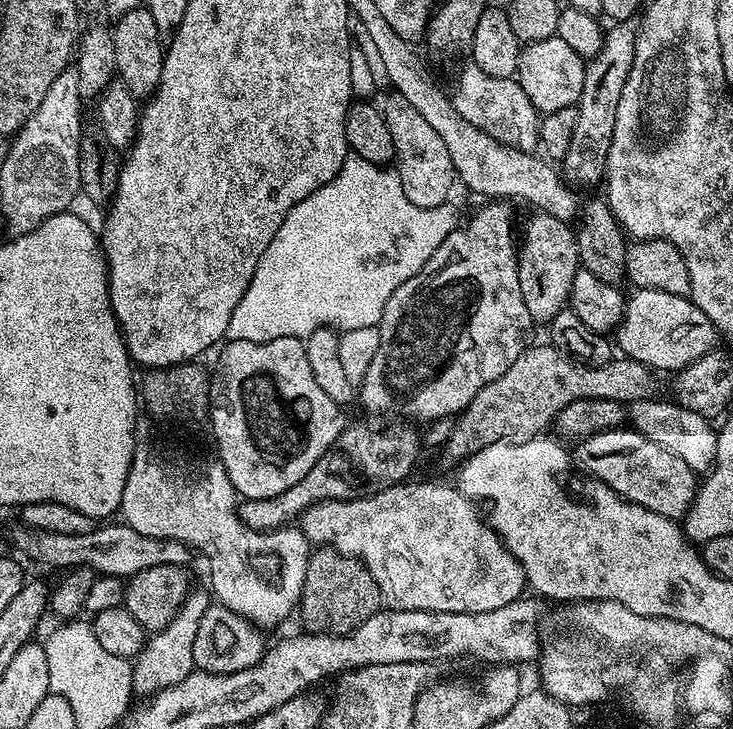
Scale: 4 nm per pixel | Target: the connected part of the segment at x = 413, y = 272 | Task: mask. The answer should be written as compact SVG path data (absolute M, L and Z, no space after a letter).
M345 155L332 179L286 212L272 239L264 245L248 289L230 314L227 339L261 344L283 336L307 338L325 326L356 330L377 325L393 290L410 277L419 276L422 266L458 226L456 212L450 205L445 202L433 208L414 206L406 202L402 182L398 182L398 174L391 167Z

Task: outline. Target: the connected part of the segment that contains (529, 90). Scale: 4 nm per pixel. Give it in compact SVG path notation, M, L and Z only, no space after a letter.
M554 35L533 44L525 44L520 49L520 57L516 62L514 79L525 91L526 98L532 103L537 113L557 112L563 108L571 108L580 97L584 81L585 61L570 45L562 42L560 36Z

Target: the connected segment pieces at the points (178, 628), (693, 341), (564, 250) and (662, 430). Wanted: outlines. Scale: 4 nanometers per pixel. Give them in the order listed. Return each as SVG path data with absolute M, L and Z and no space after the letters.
M189 591L176 617L168 621L162 631L151 633L143 641L140 651L135 653L134 659L131 661L131 680L132 691L137 697L147 698L164 687L182 682L184 676L193 672L192 646L196 633L196 623L200 621L202 614L210 607L209 593L204 592Z
M639 288L633 293L625 301L623 318L614 332L617 349L627 359L640 361L658 372L677 372L715 347L716 329L689 297L653 288Z
M537 211L524 224L524 233L518 236L516 265L518 286L524 305L533 321L550 322L568 303L568 291L580 259L576 249L576 235L567 223Z
M671 399L634 400L627 405L626 420L635 431L641 432L650 442L658 442L670 454L678 454L692 467L693 472L704 474L712 467L714 459L714 428L711 428L709 417L700 416L694 410L686 410Z

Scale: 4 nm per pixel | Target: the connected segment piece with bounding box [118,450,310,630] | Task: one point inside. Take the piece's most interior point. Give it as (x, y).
(258, 575)

